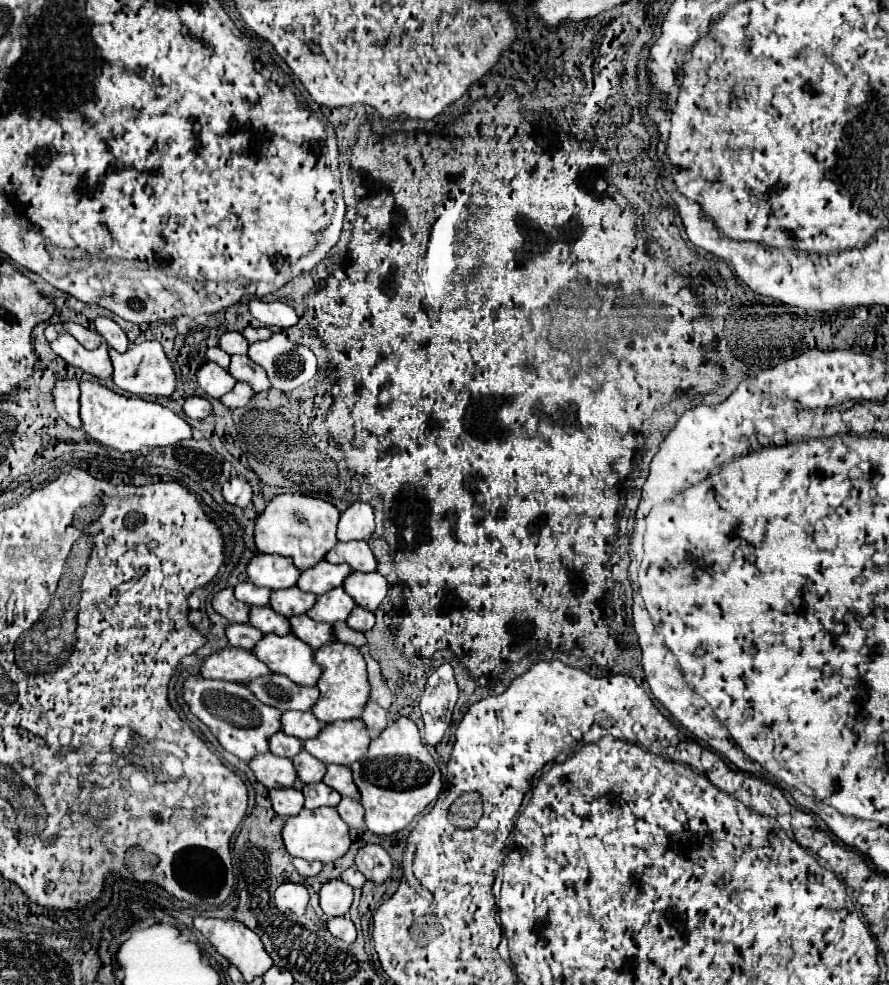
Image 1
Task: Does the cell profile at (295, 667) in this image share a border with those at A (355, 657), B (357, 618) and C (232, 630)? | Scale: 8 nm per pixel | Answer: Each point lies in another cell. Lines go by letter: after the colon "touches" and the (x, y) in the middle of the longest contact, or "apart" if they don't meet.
A: touches (318, 665)
B: apart
C: touches (257, 643)

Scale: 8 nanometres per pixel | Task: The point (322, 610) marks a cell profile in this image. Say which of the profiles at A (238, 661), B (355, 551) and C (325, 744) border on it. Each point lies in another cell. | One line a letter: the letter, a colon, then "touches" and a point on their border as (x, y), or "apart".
A: apart
B: apart
C: apart

